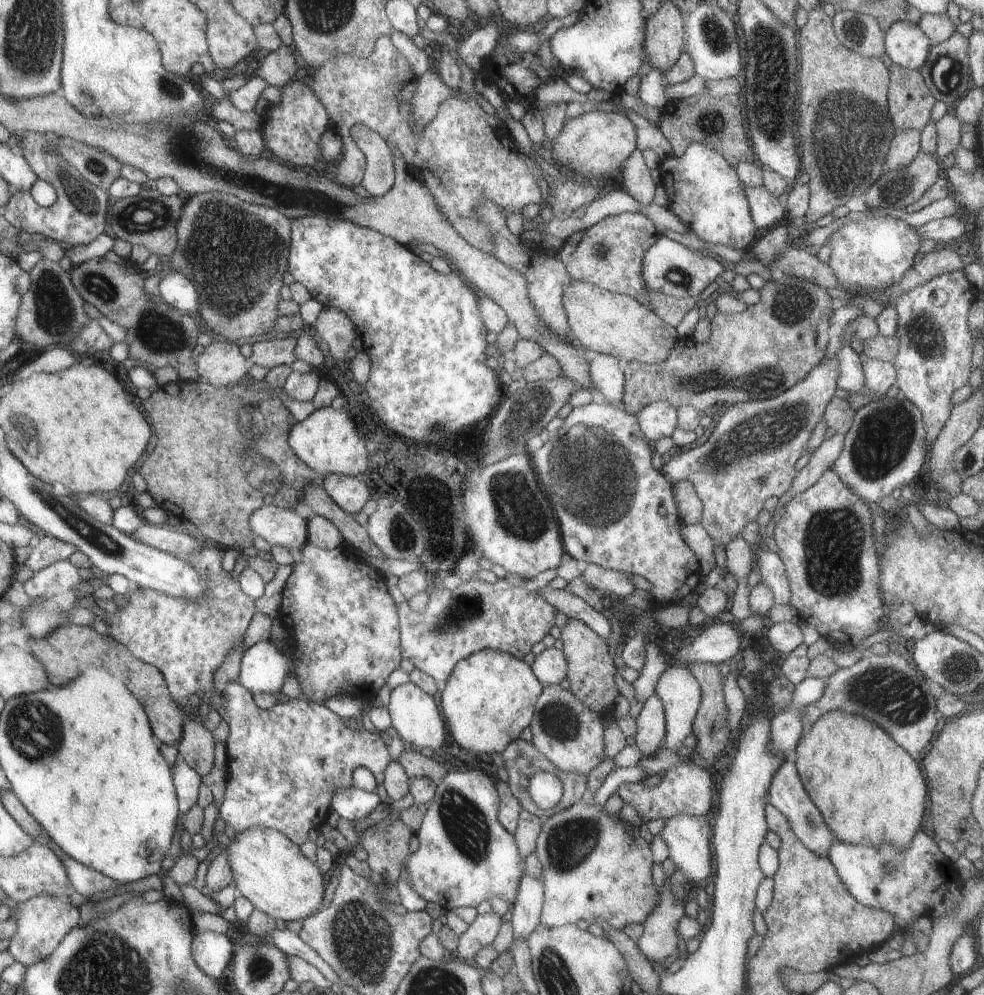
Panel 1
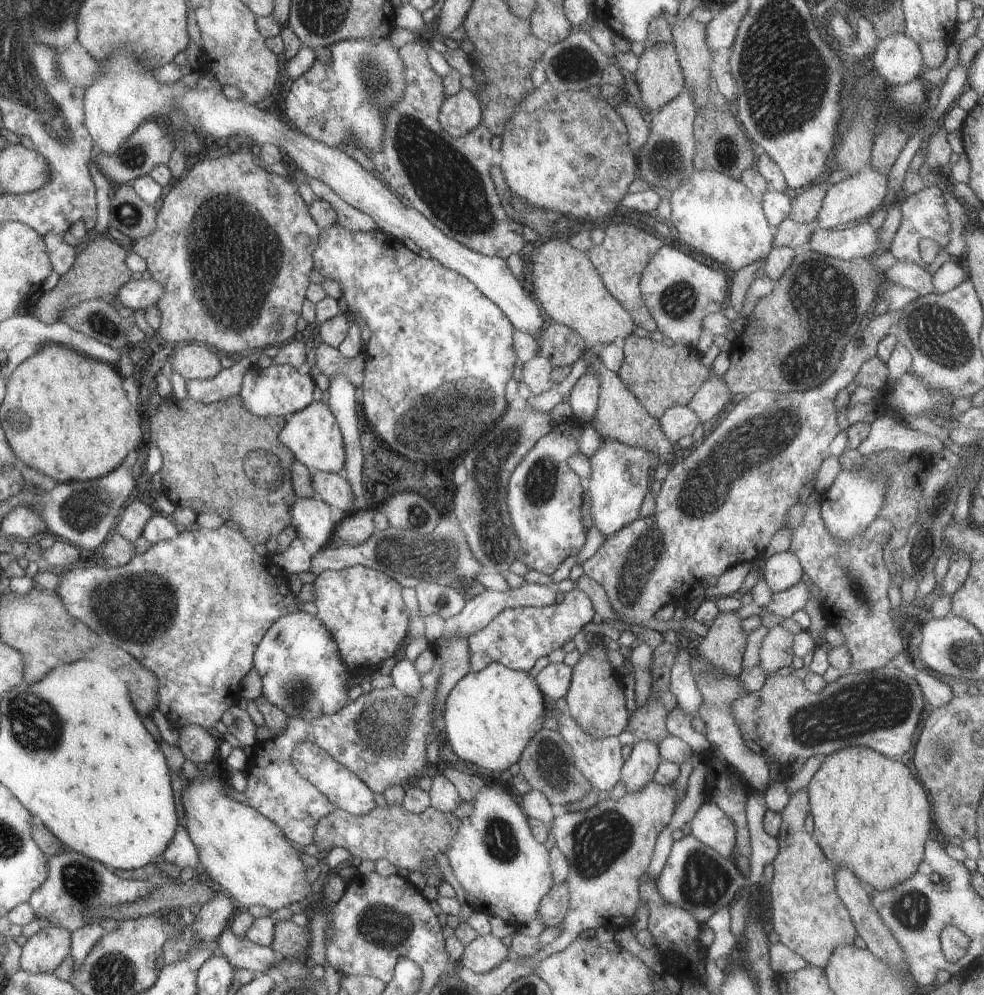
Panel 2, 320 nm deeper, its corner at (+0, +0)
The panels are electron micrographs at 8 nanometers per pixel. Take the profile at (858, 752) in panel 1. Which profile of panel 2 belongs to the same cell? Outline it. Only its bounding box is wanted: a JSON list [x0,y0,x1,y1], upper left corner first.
[807,746,932,891]

